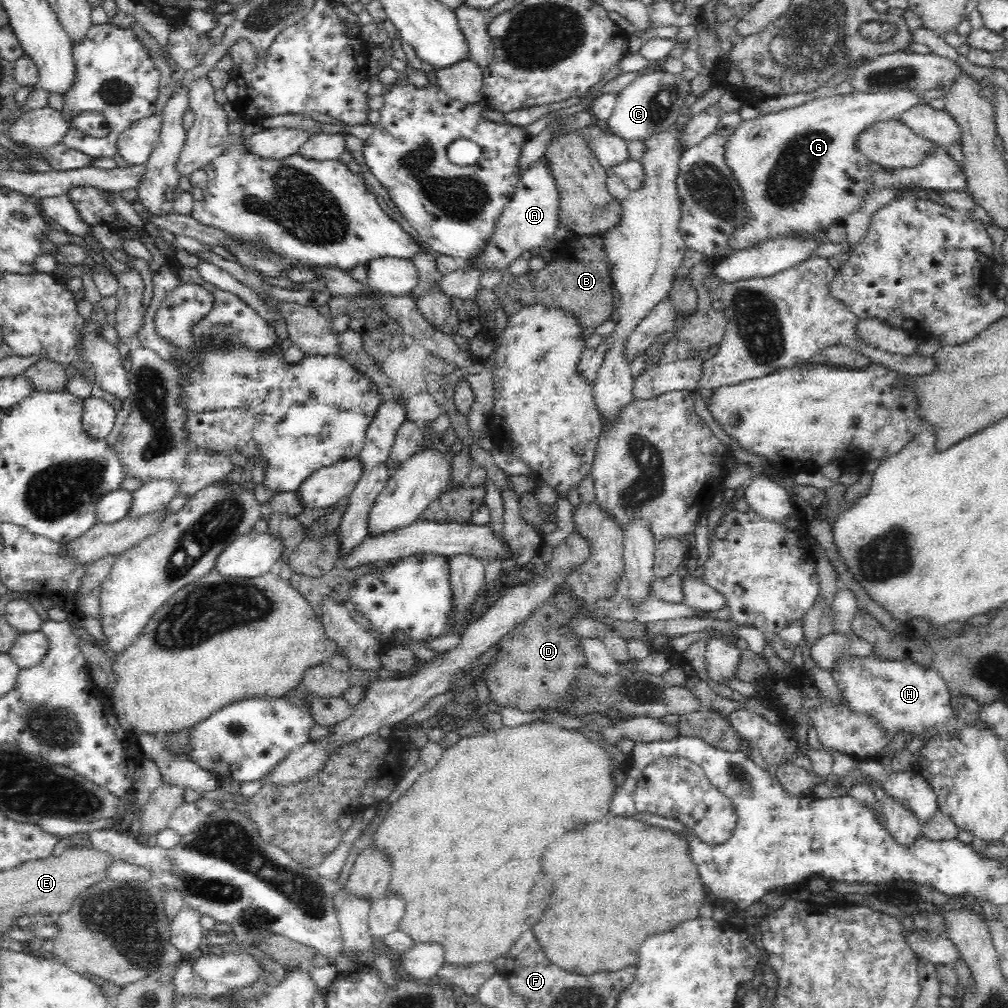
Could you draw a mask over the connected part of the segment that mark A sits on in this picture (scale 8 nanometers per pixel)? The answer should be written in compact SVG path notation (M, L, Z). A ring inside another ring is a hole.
M544 156L519 176L514 194L504 205L486 250L477 258L477 266L482 272L500 271L504 275L510 264L530 249L546 247L556 254L561 246L555 236L560 223L559 210L560 191L552 175L550 161Z

